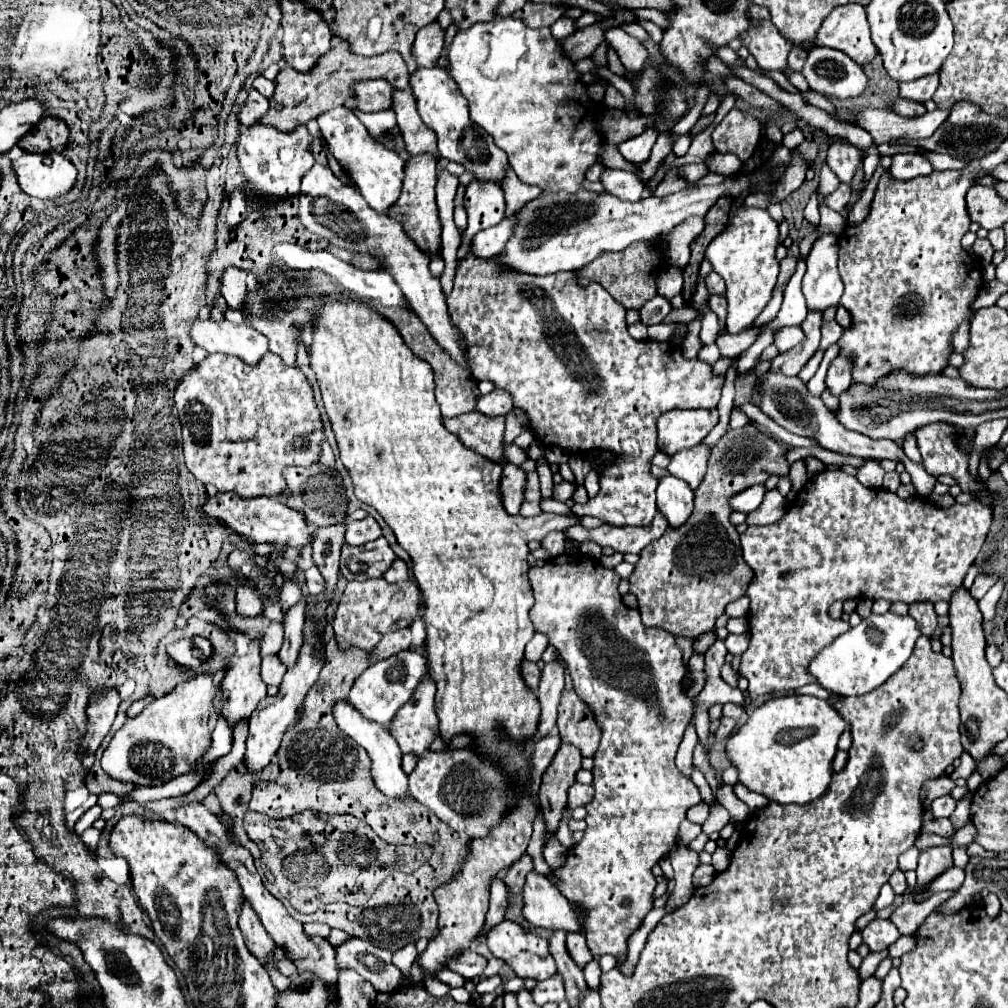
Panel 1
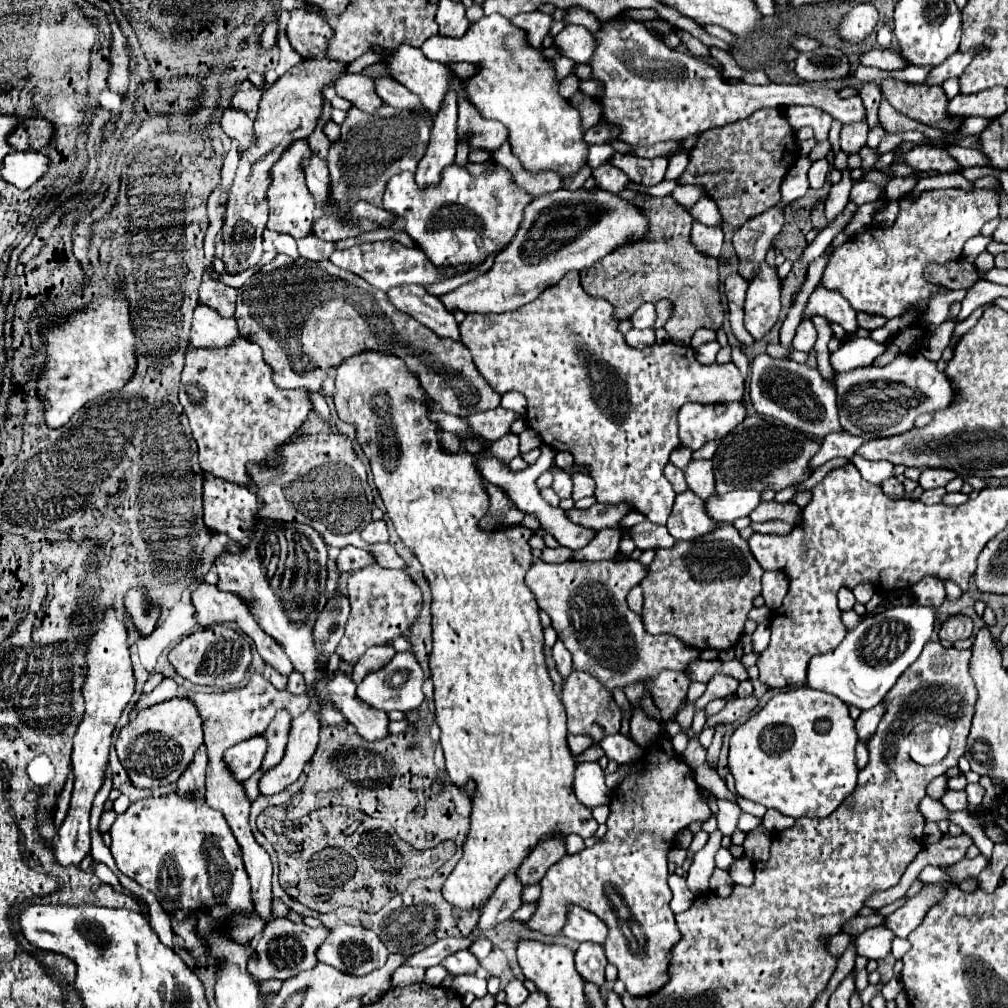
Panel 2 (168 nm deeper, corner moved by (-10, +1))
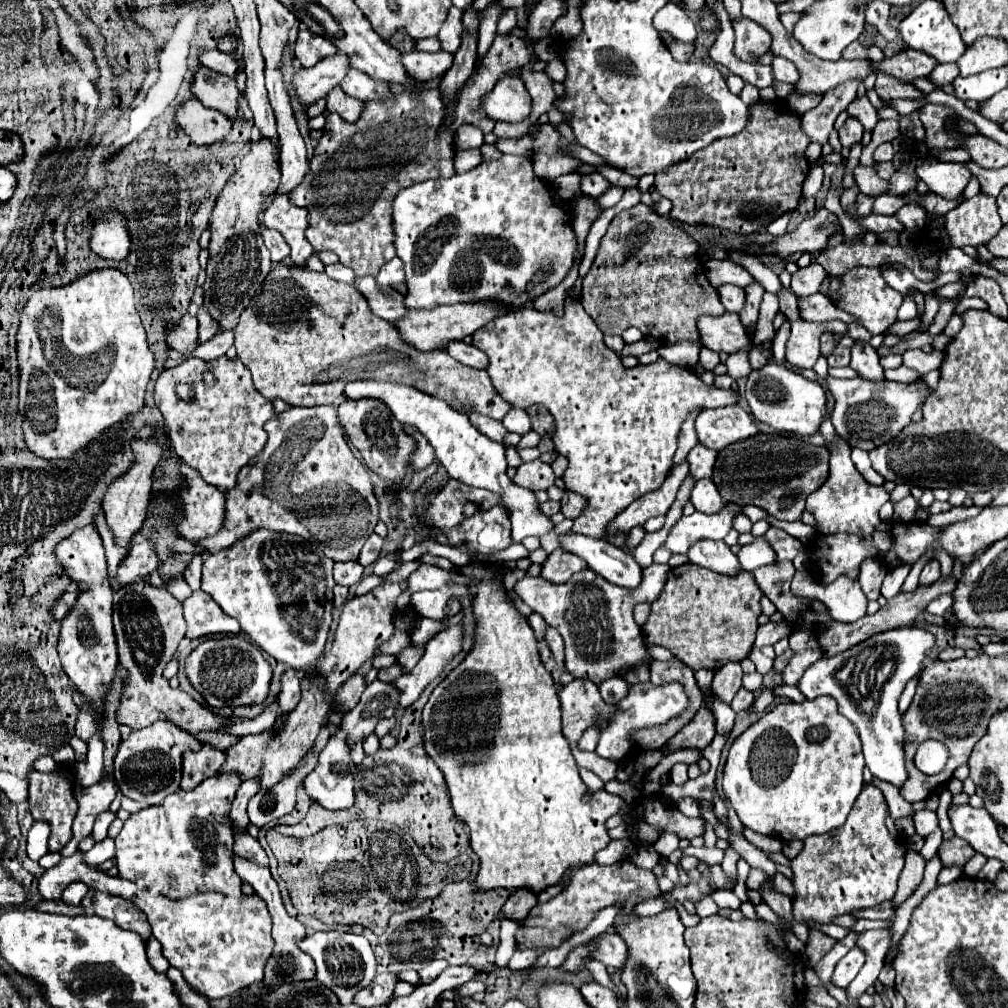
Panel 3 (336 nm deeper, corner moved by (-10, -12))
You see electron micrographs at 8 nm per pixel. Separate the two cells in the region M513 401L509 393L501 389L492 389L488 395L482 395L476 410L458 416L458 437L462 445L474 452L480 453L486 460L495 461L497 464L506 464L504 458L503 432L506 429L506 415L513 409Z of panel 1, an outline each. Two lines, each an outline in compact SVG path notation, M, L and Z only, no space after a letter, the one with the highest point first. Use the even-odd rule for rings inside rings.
M494 388L488 395L482 395L478 399L476 411L489 417L497 417L508 415L513 408L509 393Z
M474 410L458 416L458 422L458 437L462 445L480 453L486 460L506 464L503 444L506 416L489 417Z

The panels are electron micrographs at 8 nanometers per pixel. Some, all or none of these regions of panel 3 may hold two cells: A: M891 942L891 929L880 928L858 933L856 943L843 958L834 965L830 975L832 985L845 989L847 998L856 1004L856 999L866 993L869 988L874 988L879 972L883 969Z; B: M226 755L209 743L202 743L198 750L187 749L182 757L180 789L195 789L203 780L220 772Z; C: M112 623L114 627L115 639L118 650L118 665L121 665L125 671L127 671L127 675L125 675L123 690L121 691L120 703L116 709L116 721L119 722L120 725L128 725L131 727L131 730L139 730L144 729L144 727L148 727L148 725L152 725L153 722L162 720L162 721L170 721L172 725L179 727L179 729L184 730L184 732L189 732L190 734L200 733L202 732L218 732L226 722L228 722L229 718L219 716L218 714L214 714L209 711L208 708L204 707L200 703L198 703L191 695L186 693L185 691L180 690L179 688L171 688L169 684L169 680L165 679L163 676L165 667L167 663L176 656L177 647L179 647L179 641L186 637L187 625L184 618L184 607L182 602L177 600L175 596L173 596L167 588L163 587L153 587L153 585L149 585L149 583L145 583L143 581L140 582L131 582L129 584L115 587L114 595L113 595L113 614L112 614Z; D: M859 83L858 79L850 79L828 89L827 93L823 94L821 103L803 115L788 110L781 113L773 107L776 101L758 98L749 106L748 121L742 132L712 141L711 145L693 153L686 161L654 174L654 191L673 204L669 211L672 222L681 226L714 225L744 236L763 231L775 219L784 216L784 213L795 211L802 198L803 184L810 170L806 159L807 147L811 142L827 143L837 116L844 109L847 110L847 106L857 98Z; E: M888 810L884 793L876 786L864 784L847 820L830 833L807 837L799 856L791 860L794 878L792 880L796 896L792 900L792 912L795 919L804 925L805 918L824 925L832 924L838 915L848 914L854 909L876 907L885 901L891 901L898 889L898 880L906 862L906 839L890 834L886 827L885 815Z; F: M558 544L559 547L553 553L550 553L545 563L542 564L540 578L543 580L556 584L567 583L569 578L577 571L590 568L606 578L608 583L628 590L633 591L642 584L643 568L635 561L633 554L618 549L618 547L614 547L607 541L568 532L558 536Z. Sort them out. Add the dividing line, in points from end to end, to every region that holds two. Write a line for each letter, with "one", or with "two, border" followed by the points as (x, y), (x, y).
A: two, border (854, 946), (857, 946), (862, 951), (865, 960), (854, 976), (854, 979), (845, 989)
B: one
C: one
D: two, border (800, 115), (801, 128), (812, 141)
E: one
F: two, border (559, 547), (563, 547), (568, 552), (580, 556), (588, 567)

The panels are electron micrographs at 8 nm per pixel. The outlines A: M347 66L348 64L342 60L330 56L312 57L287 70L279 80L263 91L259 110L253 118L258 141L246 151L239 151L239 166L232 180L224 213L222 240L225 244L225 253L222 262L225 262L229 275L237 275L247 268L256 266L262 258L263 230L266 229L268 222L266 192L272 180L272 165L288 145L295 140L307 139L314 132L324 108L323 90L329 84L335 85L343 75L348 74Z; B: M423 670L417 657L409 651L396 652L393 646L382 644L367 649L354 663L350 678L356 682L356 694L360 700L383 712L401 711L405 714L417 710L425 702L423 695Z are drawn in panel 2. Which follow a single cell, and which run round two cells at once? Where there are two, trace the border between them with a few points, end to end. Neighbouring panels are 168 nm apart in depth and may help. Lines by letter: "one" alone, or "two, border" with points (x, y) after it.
A: one
B: two, border (396, 652), (387, 663), (367, 673), (357, 685)

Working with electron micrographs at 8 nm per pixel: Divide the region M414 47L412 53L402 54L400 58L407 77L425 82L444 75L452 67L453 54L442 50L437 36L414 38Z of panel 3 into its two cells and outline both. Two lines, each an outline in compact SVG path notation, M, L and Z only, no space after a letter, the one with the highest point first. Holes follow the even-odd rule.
M437 36L427 38L414 38L414 51L416 52L437 52L442 47Z
M441 50L437 52L416 52L402 54L400 64L403 64L407 77L420 82L429 81L444 75L452 67L453 54Z

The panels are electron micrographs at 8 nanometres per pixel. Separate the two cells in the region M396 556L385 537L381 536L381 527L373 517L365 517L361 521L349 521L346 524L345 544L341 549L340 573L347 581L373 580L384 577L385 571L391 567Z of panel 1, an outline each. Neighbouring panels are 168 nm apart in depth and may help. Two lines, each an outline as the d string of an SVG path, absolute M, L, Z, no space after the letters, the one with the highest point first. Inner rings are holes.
M365 517L361 521L349 521L346 524L345 544L360 546L369 544L381 536L381 527L373 517Z
M385 537L366 545L344 544L340 555L340 573L347 581L373 580L384 577L396 556Z

